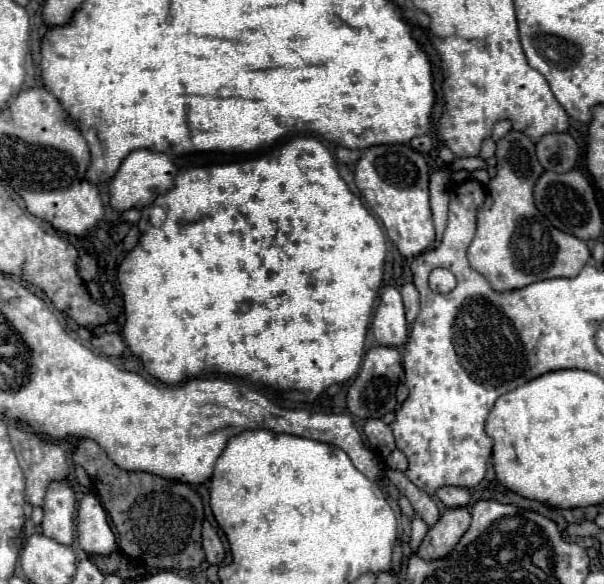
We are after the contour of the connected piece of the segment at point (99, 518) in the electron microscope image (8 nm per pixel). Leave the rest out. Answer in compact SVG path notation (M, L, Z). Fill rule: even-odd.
M93 493L85 495L79 501L77 539L79 547L89 555L109 555L117 549L107 513Z

